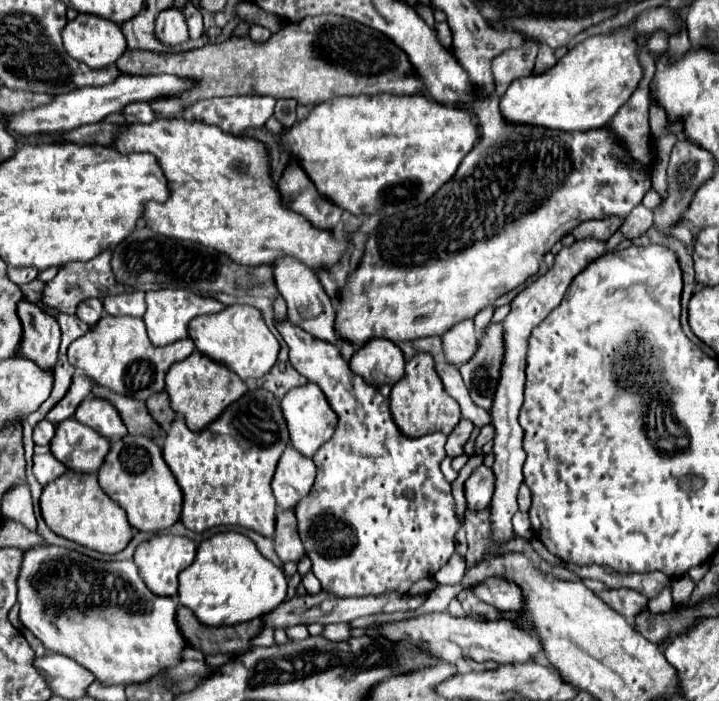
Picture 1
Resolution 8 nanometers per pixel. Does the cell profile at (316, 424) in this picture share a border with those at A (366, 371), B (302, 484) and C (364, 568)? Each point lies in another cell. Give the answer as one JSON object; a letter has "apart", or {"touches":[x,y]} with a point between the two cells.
{"A":"apart","B":{"touches":[300,451]},"C":{"touches":[331,409]}}

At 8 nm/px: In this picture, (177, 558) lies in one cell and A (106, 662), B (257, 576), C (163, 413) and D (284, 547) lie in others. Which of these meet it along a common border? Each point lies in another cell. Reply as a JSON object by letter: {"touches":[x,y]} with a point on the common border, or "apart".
{"A":{"touches":[147,584]},"B":{"touches":[184,569]},"C":"apart","D":"apart"}

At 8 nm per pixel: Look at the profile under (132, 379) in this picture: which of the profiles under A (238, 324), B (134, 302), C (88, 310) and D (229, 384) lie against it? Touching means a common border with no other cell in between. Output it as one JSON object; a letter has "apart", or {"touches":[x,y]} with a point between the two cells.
{"A":{"touches":[193,342]},"B":{"touches":[123,314]},"C":{"touches":[97,321]},"D":{"touches":[174,363]}}

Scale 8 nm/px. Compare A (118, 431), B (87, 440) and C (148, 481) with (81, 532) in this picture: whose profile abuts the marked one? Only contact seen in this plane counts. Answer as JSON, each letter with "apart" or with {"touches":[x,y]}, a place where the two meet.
{"A":"apart","B":{"touches":[81,472]},"C":{"touches":[114,502]}}

